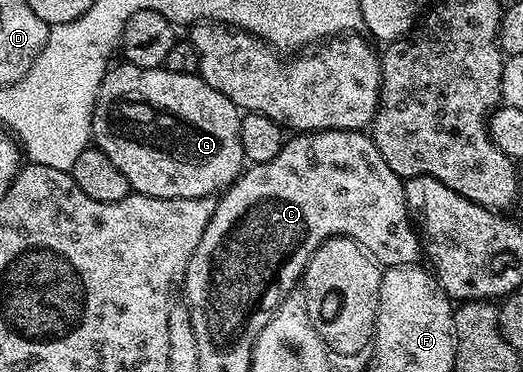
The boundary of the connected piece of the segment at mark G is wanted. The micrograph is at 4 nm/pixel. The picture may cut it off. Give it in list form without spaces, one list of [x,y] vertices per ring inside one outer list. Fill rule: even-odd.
[[[120,62],[117,68],[116,65],[109,67],[108,73],[104,76],[104,81],[100,84],[94,114],[92,115],[91,143],[100,148],[102,154],[106,154],[106,158],[110,158],[110,162],[114,162],[114,166],[118,166],[118,170],[122,170],[122,174],[126,174],[126,182],[133,193],[141,196],[162,198],[163,200],[166,198],[216,196],[221,190],[227,189],[228,185],[233,184],[237,176],[246,167],[244,151],[242,150],[242,138],[240,137],[241,115],[241,109],[237,108],[234,102],[230,102],[230,98],[226,98],[226,94],[218,94],[218,90],[214,90],[214,86],[207,84],[199,74],[194,76],[190,74],[174,74],[170,70],[163,68],[163,66],[142,69],[134,64]]]

